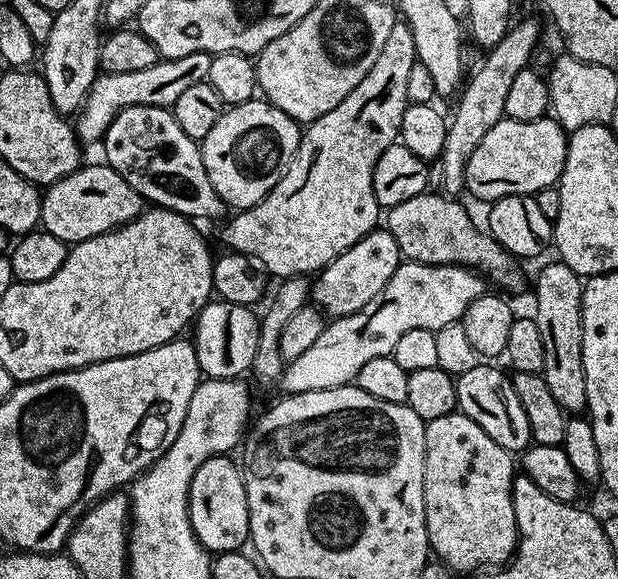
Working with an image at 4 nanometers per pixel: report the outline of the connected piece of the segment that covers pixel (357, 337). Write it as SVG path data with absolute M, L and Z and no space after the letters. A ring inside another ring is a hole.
M402 260L401 266L387 279L387 287L367 303L365 309L360 309L358 313L352 313L346 317L334 317L326 324L323 335L303 351L293 361L286 364L280 378L279 384L285 388L286 394L302 393L303 391L323 391L331 387L343 387L344 385L356 382L359 370L371 359L390 356L407 331L416 329L431 329L442 331L449 324L460 322L462 315L479 299L482 293L486 292L487 285L480 273L465 268L463 265L424 265L418 261Z

